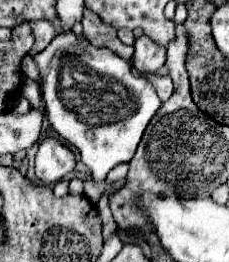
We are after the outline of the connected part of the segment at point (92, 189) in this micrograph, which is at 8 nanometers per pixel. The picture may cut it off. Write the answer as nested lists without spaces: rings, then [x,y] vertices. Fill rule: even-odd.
[[[123,179],[115,184],[108,184],[106,181],[102,183],[94,183],[92,180],[84,181],[85,195],[93,204],[97,204],[103,194],[107,193],[108,196],[114,194],[118,189],[121,189],[126,183],[126,179]],[[123,181],[125,181],[123,183]]]

